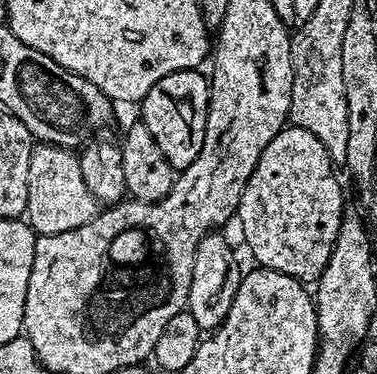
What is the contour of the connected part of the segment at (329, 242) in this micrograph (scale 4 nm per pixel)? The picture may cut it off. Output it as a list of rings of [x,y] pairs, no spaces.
[[[294,125],[284,126],[282,131],[265,145],[265,153],[257,161],[257,169],[245,185],[245,193],[239,202],[237,224],[243,230],[243,239],[251,250],[251,255],[258,266],[268,267],[277,273],[285,273],[298,279],[304,285],[311,285],[318,280],[320,273],[329,261],[329,253],[337,241],[339,226],[345,214],[343,191],[335,180],[336,168],[330,153],[309,133]]]

